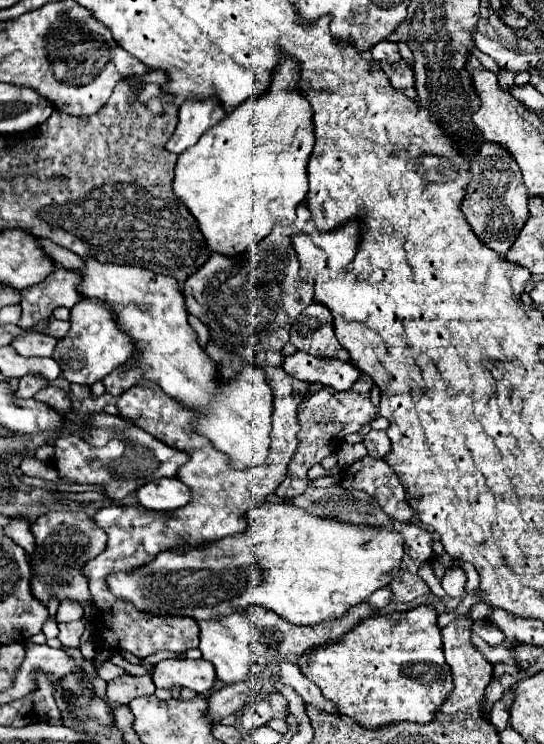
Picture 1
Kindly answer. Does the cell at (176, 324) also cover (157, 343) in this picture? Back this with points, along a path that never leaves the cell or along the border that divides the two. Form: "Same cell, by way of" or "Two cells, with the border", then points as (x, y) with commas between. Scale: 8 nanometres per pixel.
Same cell, by way of (171, 339)

